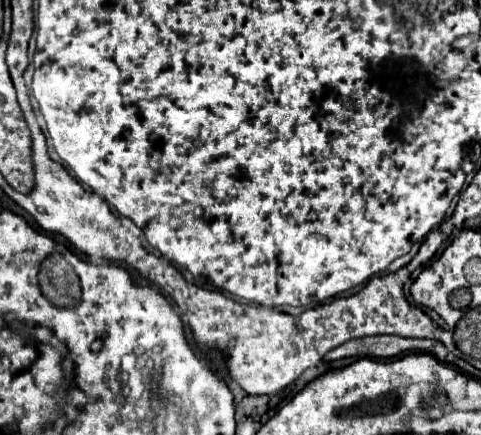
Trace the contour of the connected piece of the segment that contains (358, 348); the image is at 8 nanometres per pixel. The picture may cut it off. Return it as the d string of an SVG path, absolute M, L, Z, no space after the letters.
M378 335L378 337L364 337L352 339L330 353L326 353L326 361L336 361L344 357L398 357L400 353L408 351L426 351L436 355L440 361L448 361L448 351L440 341L434 339L404 339L392 335Z

